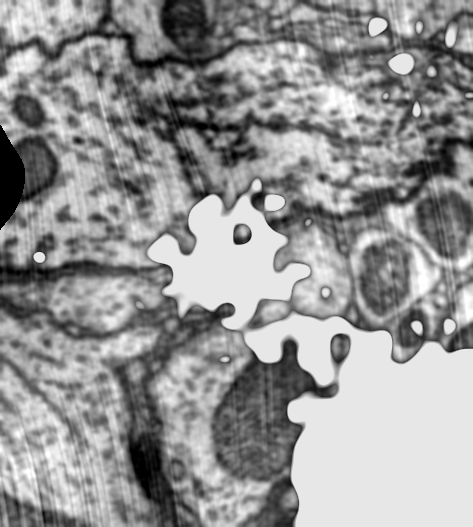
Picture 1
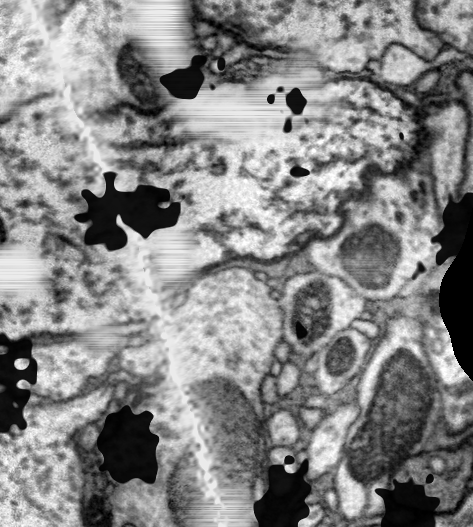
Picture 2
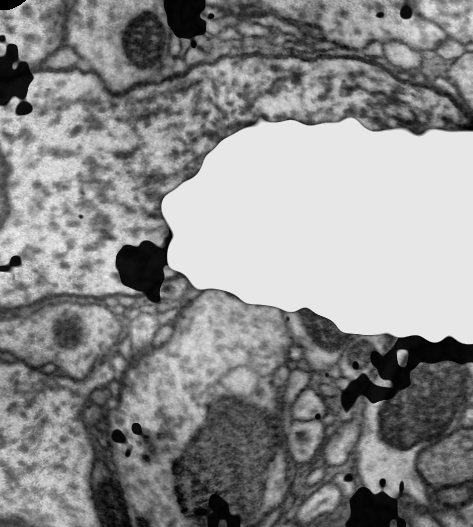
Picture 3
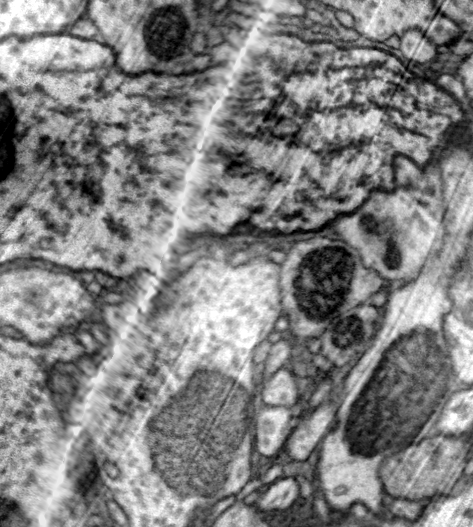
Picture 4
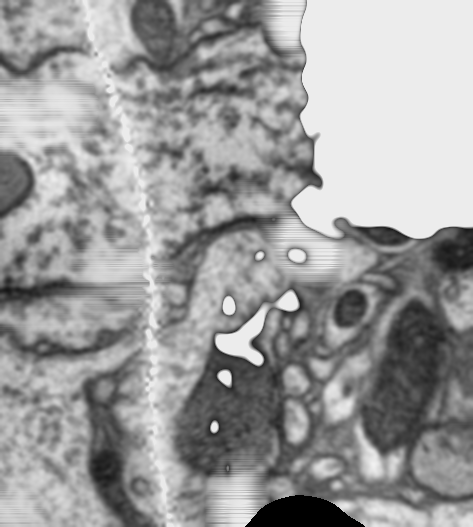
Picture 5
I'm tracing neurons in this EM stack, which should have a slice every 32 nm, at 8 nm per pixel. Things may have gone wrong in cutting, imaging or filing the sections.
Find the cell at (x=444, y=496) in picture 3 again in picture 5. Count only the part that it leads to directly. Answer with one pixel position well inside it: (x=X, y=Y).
(x=412, y=496)

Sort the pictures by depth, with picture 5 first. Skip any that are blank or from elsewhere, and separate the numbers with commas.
5, 2, 1, 4, 3

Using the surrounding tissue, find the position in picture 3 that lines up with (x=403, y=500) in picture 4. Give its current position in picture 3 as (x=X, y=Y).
(x=445, y=485)

